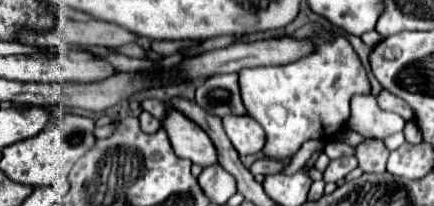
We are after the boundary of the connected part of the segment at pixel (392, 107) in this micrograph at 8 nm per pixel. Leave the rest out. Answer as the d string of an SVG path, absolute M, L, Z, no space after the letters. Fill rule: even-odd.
M381 91L381 95L377 97L377 103L379 103L379 107L381 109L385 109L385 111L393 111L393 113L399 113L405 121L411 121L413 119L413 109L403 101L403 99L399 99L399 97L395 97L393 93L389 93L389 91Z

